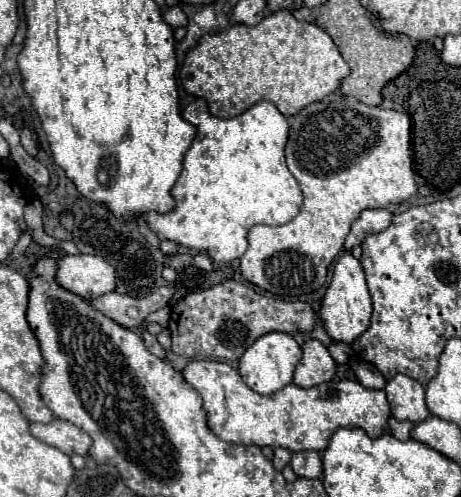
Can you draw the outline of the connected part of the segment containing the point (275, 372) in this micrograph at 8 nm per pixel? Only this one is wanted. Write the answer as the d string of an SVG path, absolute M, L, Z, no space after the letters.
M270 332L260 336L240 358L240 376L242 380L258 394L274 394L292 382L292 374L302 358L298 342L284 332Z

